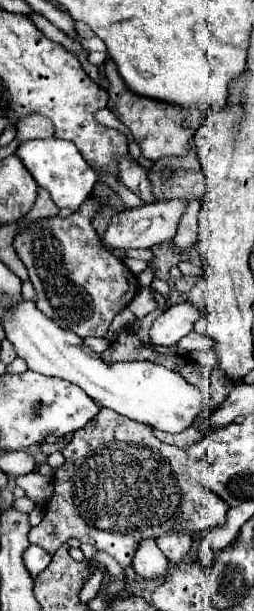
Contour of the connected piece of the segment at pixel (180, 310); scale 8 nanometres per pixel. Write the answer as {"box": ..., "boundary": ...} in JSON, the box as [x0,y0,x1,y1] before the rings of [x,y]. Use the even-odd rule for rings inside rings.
{"box":[149,301,201,345],"boundary":[[[189,301],[175,303],[153,321],[149,333],[151,341],[155,345],[175,345],[181,337],[193,331],[193,323],[199,317],[201,315],[197,313],[197,309],[193,309],[193,305],[189,305]]]}

